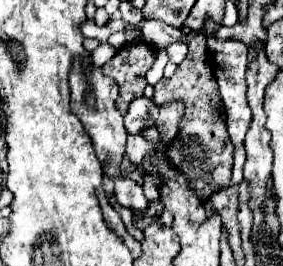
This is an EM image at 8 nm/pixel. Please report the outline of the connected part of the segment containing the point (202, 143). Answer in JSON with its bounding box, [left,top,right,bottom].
[154,37,234,201]

